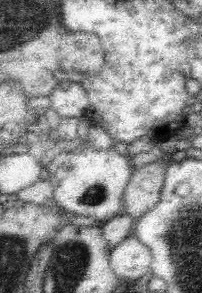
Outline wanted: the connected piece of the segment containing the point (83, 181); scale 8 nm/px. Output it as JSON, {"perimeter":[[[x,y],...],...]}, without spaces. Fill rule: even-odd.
{"perimeter":[[[84,147],[69,153],[61,152],[48,164],[48,180],[52,182],[57,209],[72,211],[75,216],[92,217],[98,224],[123,213],[122,197],[132,172],[130,157],[117,153],[115,149],[98,151],[92,147]]]}

